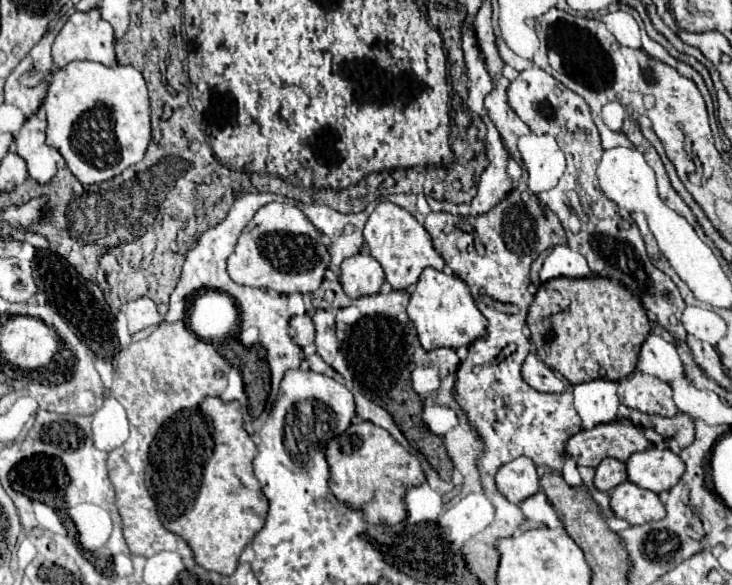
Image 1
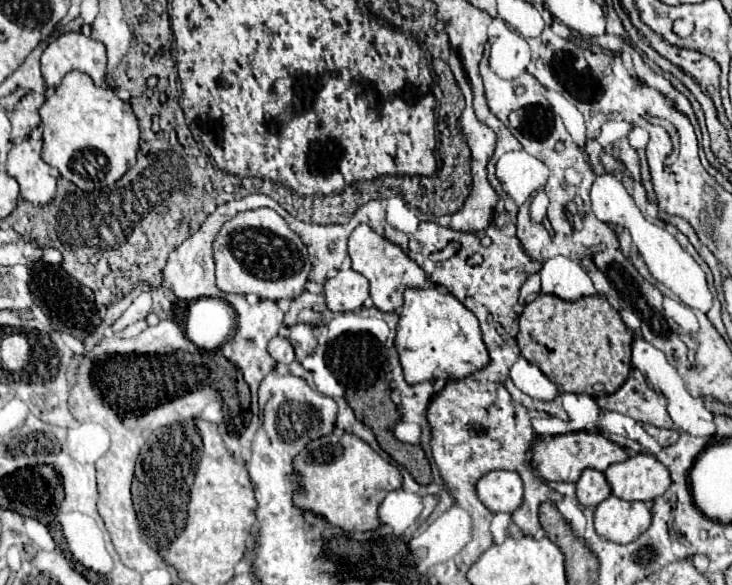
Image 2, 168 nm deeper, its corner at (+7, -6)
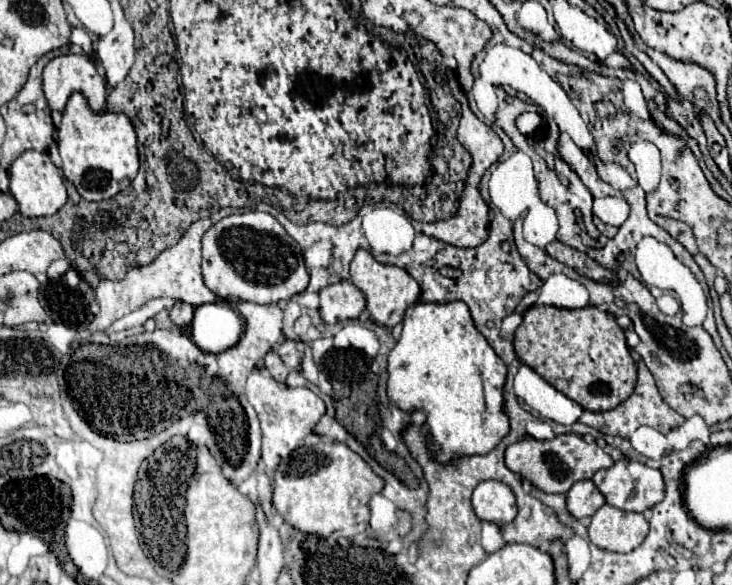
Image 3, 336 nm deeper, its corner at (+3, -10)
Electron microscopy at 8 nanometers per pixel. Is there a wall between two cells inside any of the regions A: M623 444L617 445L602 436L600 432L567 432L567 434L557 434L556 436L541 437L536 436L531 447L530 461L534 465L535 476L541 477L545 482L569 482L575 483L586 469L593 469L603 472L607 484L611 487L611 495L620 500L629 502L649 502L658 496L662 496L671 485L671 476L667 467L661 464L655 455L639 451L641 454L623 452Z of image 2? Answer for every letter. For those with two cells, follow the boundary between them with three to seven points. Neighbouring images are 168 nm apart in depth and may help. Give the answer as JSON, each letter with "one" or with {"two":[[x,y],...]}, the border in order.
{"A":{"two":[[629,453],[622,461],[612,463],[603,472]]}}

